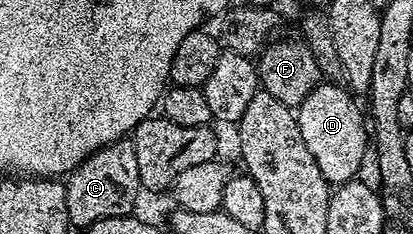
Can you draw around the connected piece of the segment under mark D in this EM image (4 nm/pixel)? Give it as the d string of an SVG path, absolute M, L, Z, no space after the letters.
M327 80L315 86L297 107L301 136L309 152L313 152L313 160L317 160L317 168L321 168L328 184L352 181L363 166L363 157L369 154L369 126L364 111L363 114L359 111L354 100L350 89Z

